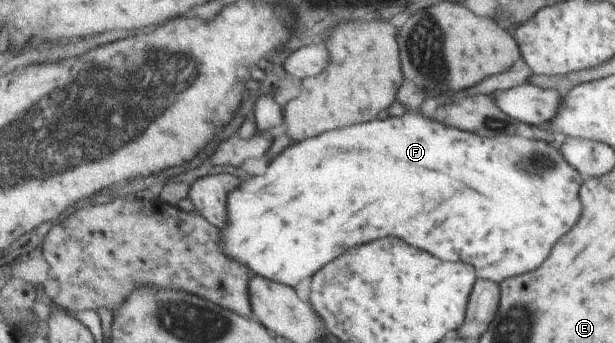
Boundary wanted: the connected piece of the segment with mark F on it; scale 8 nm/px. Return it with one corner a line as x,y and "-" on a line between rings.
406,111
401,116
386,119
372,120
369,122
356,122
350,127
328,131
316,139
308,139
304,143
293,143
277,158
269,162
264,173
258,173
252,178
242,180
241,185
229,197
229,225
220,228
223,231
223,250
239,262
246,264
252,275
258,274
269,280
296,287
302,279
312,277
320,271
322,265
336,259
348,247
358,247
364,243
372,243
382,237
400,237
416,247
426,247
430,253
438,255
446,261
466,261
478,267
478,277
501,284
507,279
536,271
544,265
550,257
554,243
566,235
580,219
583,213
581,203
581,190
584,177
565,158
558,149
550,149
548,143
540,140
526,139
518,134
513,136
497,135
485,137
478,132
463,130
456,126
430,121
420,113

